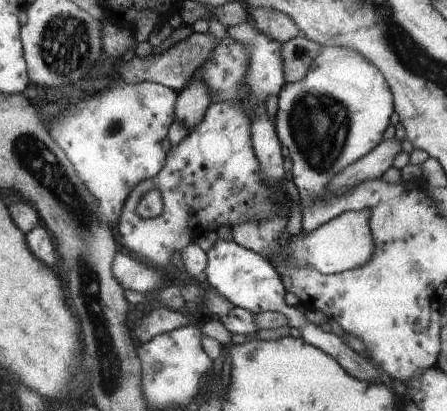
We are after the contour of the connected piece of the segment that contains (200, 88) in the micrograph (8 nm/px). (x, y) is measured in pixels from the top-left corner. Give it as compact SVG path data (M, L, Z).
M192 80L178 93L175 104L175 121L185 125L188 131L195 129L202 121L208 107L212 104L209 88L201 80Z

